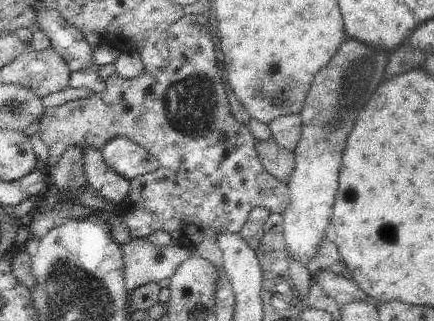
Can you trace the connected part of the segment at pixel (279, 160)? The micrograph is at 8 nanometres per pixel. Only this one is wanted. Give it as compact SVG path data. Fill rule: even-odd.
M257 140L256 151L258 151L264 169L277 177L278 181L290 185L290 176L295 166L295 152L282 148L273 140Z

